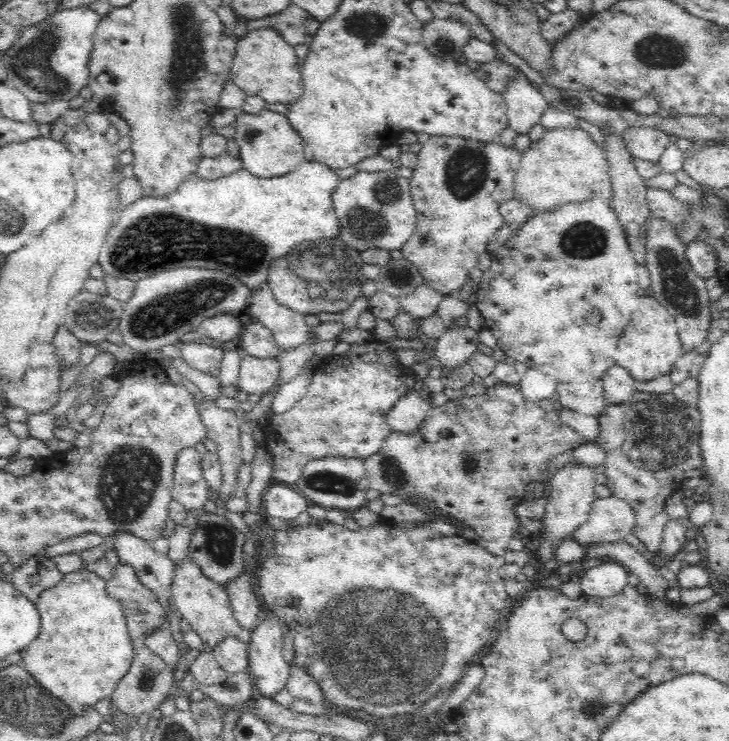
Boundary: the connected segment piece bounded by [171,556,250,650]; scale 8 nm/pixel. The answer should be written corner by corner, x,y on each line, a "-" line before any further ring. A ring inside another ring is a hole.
189,556
183,561
180,566
174,566
171,589
171,600
182,614
182,620
191,626
191,630
202,639
208,650
216,648
224,638
230,638
230,636
245,643
250,642
250,629
242,628
236,622
225,586
206,578
198,564

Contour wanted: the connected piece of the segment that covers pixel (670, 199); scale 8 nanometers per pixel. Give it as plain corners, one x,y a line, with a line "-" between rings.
647,187
647,203
651,218
663,218
676,224
689,217
689,205
681,202
670,190

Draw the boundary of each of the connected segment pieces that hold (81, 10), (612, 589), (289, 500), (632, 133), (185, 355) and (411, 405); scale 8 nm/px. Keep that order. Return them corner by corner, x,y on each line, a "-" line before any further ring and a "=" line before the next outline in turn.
80,5
73,9
56,11
38,24
23,28
16,42
1,56
7,70
7,78
2,83
18,89
34,102
72,101
79,95
80,90
87,86
88,62
94,48
94,34
102,19
92,6
=
606,560
584,571
578,581
585,595
607,598
623,592
628,585
628,573
622,564
=
283,484
268,486
263,496
266,515
282,520
296,520
311,504
298,491
=
632,126
624,130
622,135
632,156
648,162
658,162
672,139
671,135
649,126
=
179,342
176,346
182,353
181,358
194,369
219,377
225,347
216,348
200,342
186,342
186,344
=
413,389
400,397
387,414
391,430
409,433
416,430
426,420
428,411
432,408
427,396
418,394

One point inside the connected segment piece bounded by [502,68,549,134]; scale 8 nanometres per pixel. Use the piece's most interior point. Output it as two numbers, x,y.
526,105

